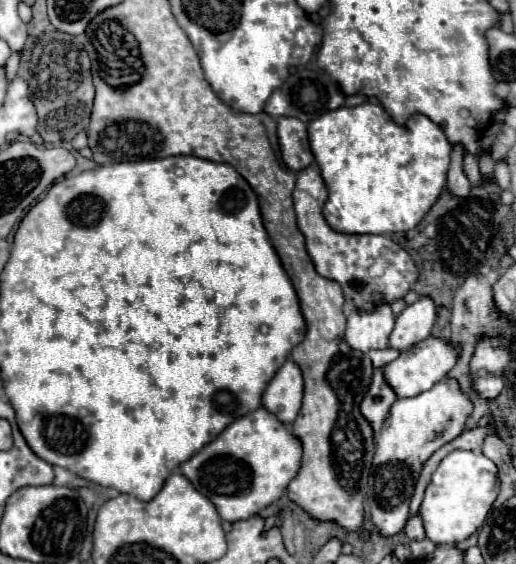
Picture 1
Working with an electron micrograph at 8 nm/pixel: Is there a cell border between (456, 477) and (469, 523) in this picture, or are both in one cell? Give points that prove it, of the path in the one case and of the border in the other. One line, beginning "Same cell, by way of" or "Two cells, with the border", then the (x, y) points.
Same cell, by way of (458, 500)

